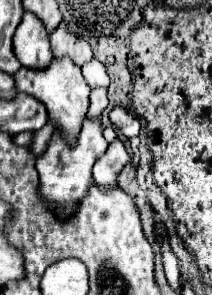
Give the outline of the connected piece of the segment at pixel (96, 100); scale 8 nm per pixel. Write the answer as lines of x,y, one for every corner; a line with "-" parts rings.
96,88
90,92
90,110
88,110
88,118
90,120
100,120
102,112
108,106
108,98
106,98
106,90
104,88

